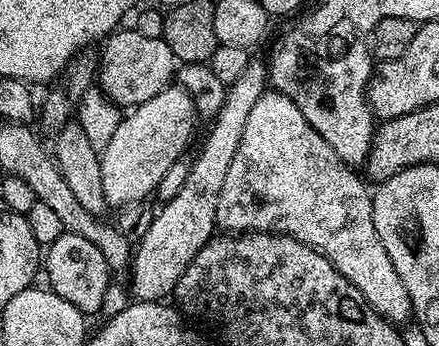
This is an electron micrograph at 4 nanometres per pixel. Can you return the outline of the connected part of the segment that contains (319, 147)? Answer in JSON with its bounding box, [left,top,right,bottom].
[217,89,413,324]

